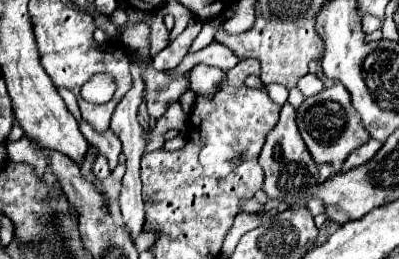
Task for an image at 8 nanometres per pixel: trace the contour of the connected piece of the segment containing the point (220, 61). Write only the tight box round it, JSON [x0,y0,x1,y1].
[167,41,239,77]

